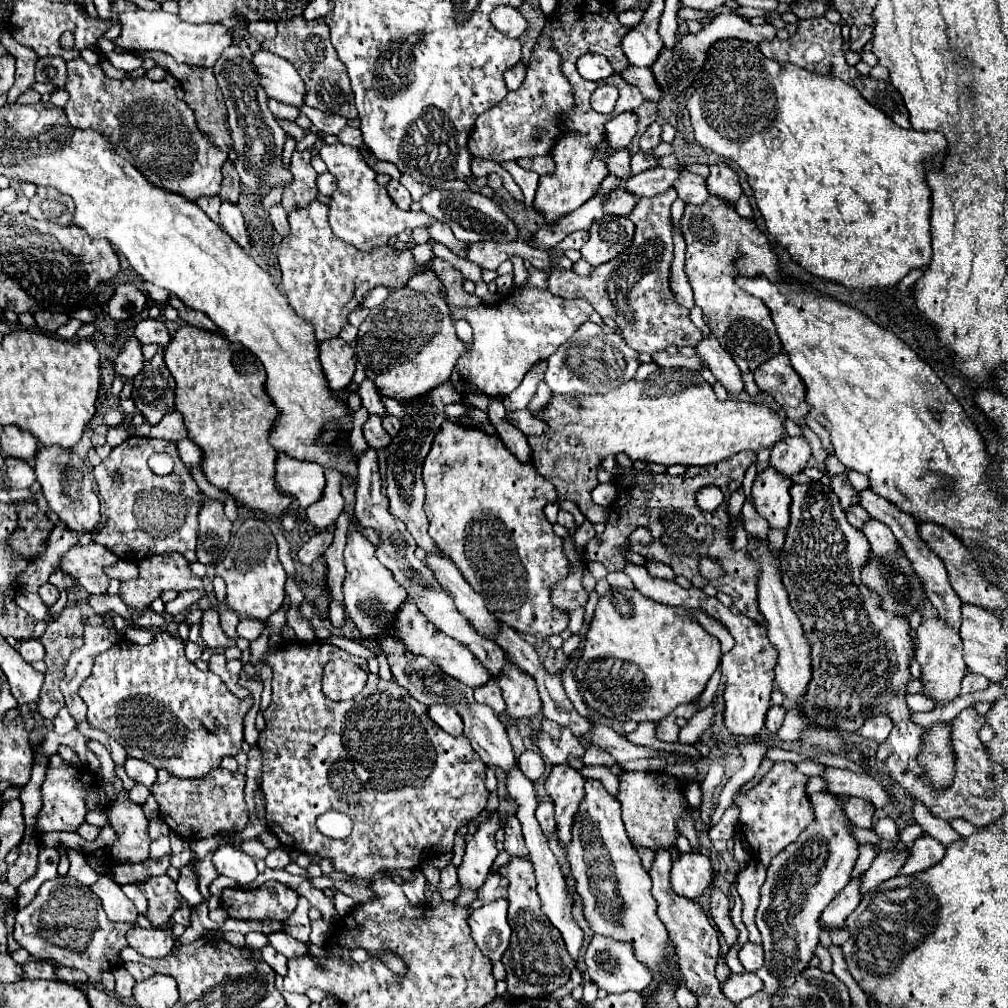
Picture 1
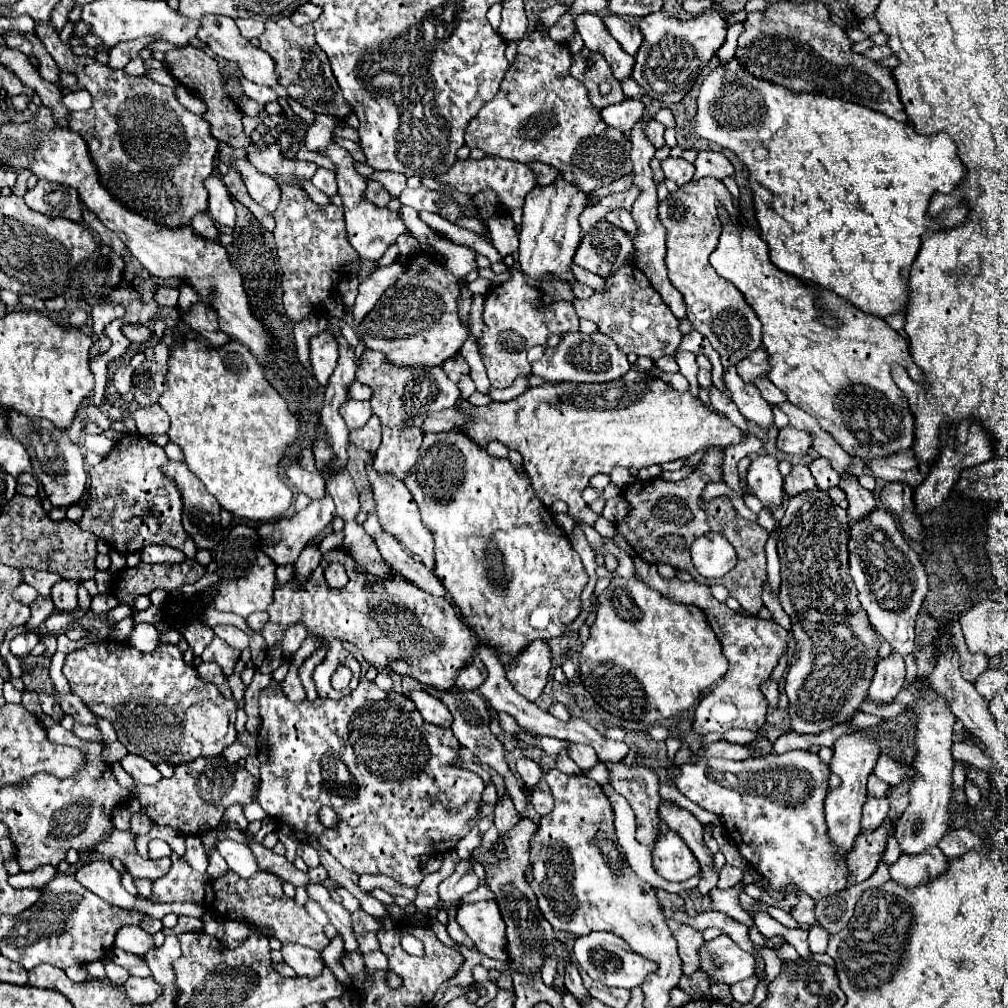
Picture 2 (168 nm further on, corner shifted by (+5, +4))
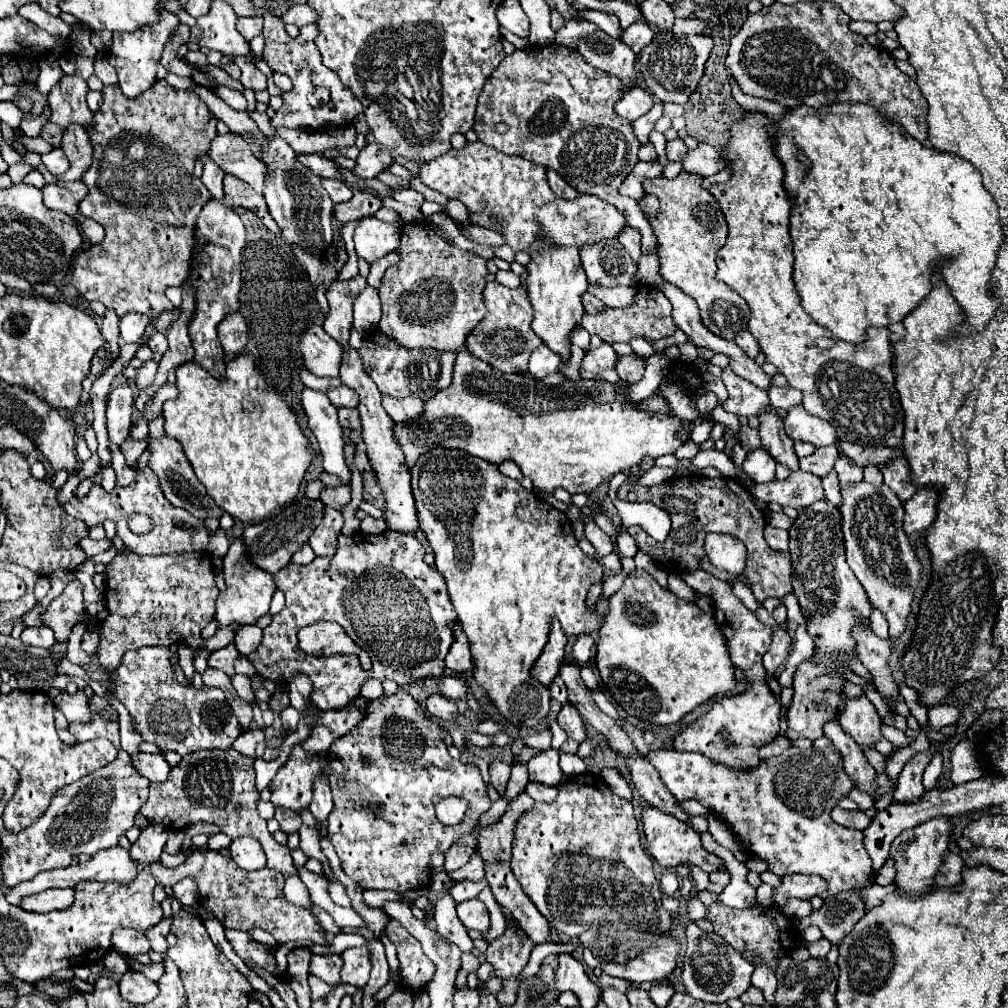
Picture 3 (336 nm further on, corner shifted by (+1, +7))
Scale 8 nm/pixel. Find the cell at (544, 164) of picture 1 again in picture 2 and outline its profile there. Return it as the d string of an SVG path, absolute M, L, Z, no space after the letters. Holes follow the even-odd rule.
M529 163L529 167L537 173L537 181L539 185L553 185L553 181L559 177L557 169L553 169L551 165L541 165L541 163Z

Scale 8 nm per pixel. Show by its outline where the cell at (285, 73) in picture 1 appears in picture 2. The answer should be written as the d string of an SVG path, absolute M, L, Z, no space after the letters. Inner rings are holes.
M205 15L205 17L201 17L199 19L199 29L197 29L197 39L207 43L209 49L213 53L217 53L219 57L239 63L241 73L243 73L245 79L249 79L253 83L259 83L259 85L267 85L267 87L273 87L275 83L279 83L277 77L273 75L273 59L267 53L263 53L259 47L251 45L245 37L241 37L233 19L223 17L223 15Z

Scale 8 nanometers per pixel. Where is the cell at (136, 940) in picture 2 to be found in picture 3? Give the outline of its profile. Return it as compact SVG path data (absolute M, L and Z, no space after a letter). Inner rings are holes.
M121 928L113 932L113 948L121 954L127 956L137 956L137 954L147 954L149 952L149 940L145 934L137 932L137 930L129 930L129 928Z

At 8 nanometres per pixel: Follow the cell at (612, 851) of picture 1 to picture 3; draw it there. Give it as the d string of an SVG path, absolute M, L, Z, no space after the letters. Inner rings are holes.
M565 704L557 716L557 722L559 726L567 732L567 736L575 742L583 742L587 736L585 736L585 724L577 712L577 708L573 704Z

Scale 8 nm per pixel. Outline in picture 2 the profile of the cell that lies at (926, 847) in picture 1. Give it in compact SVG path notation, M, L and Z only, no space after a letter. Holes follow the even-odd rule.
M929 849L921 857L905 857L901 855L897 863L889 867L889 873L897 885L917 887L941 877L947 869L947 857L937 849Z

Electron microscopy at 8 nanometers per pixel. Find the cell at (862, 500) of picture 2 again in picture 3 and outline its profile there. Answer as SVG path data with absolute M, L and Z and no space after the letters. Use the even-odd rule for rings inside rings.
M839 456L839 460L835 462L835 472L839 476L841 486L853 486L853 484L863 482L863 468L857 466L857 464L853 464L845 456Z

